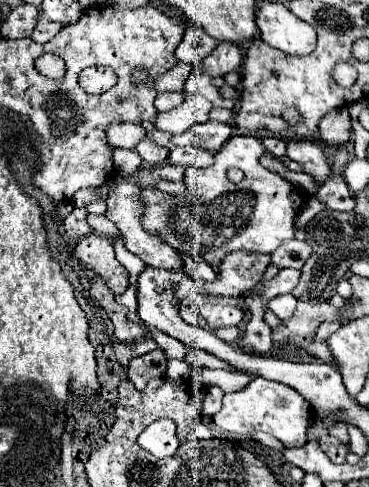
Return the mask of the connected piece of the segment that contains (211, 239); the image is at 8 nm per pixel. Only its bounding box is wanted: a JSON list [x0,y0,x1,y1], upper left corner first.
[141,136,305,270]

